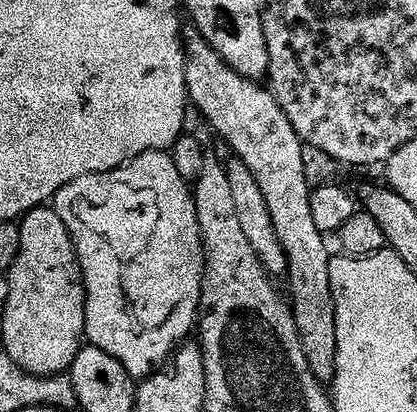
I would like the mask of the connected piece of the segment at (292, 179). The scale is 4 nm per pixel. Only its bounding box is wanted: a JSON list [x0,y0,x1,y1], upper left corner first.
[183,25,337,384]

